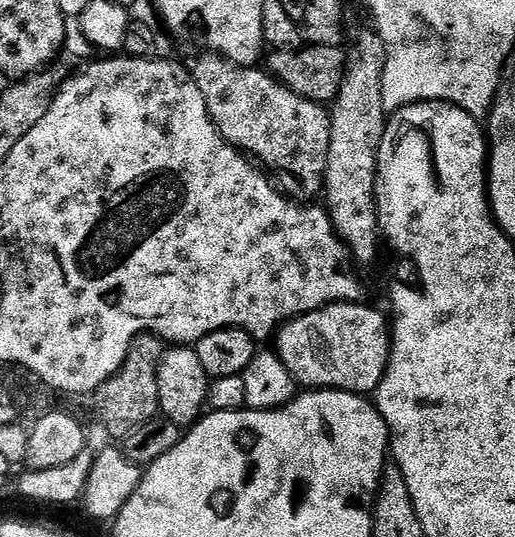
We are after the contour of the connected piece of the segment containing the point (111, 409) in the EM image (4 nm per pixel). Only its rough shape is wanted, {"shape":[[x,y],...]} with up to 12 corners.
{"shape":[[139,336],[94,393],[110,435],[157,419],[165,341]]}

